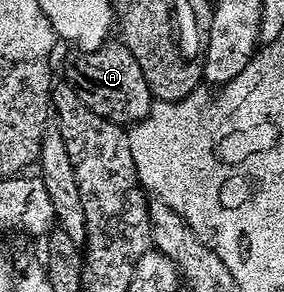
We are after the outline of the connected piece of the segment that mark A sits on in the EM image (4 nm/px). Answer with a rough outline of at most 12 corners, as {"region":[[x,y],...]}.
{"region":[[120,41],[78,53],[68,81],[83,104],[136,124],[155,99]]}

